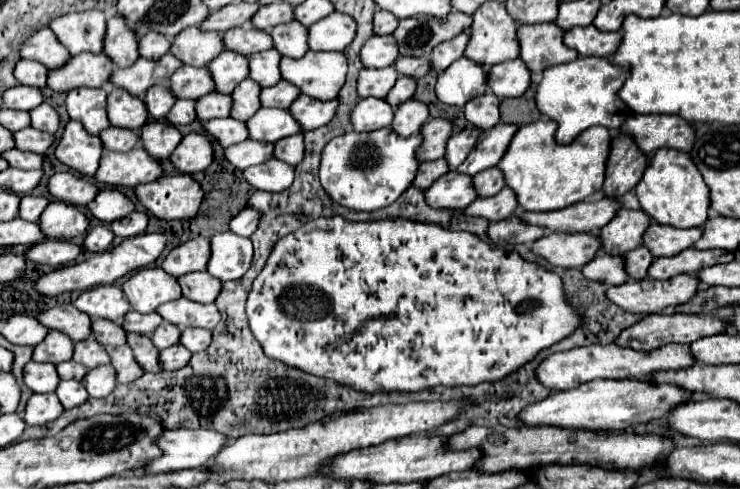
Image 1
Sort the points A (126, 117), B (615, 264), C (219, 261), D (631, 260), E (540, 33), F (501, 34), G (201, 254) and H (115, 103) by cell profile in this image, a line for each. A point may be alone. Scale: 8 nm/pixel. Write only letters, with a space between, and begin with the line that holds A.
A H
B
C
D
E
F
G

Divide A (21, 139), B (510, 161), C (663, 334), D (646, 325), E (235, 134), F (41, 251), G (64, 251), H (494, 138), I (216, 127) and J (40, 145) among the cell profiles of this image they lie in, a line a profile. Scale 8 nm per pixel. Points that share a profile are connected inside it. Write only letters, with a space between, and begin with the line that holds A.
A J
B
C D
E I
F G
H

